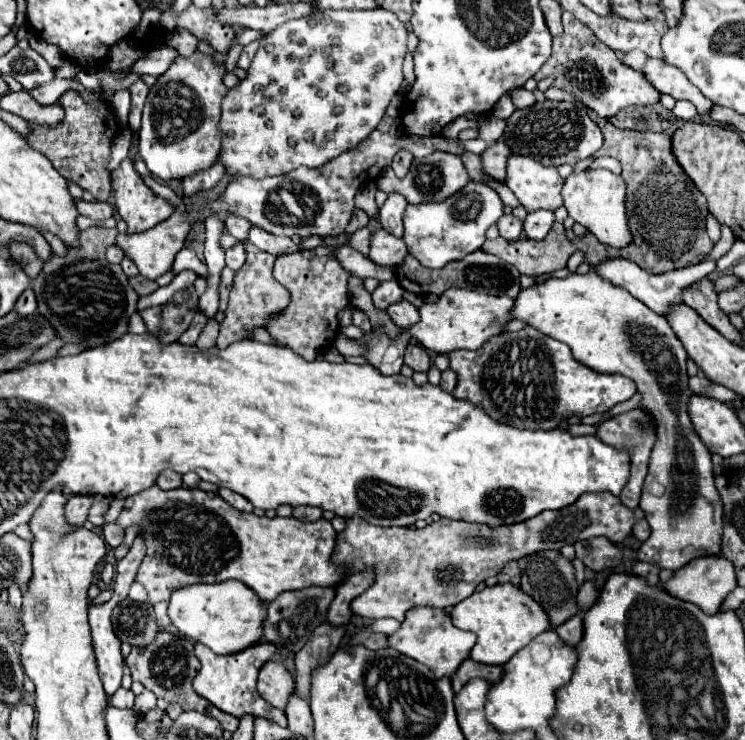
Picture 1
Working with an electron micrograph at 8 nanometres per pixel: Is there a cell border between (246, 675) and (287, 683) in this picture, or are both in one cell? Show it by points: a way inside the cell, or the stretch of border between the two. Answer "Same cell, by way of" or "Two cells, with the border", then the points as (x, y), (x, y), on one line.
Two cells, with the border (277, 656), (270, 659), (265, 665), (262, 665), (257, 678), (257, 690), (264, 701), (278, 709), (284, 710)

